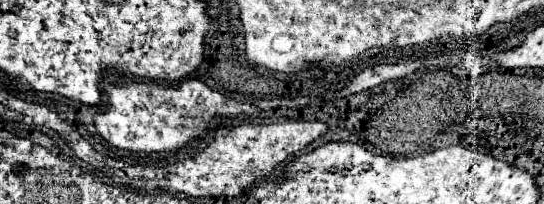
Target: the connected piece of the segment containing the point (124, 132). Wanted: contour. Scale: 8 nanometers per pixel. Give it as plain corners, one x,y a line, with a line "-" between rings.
187,79
177,85
117,83
103,85
103,89
107,95
107,109
99,113
93,123
105,141
127,151
151,153
179,149
199,137
207,129
211,117
251,115
258,110
252,104
223,97
197,79

